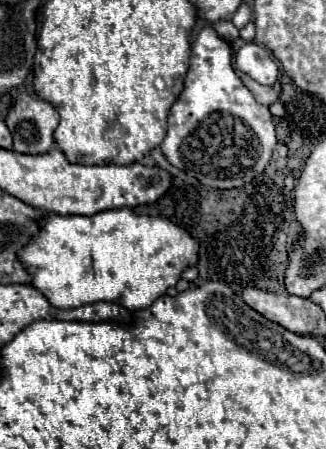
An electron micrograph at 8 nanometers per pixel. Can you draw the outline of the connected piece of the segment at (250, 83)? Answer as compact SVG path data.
M239 72L239 78L251 90L251 94L255 96L255 100L259 104L269 106L269 104L273 104L279 98L279 86L263 86L263 84L257 84L253 78L249 78L247 74L241 74L241 72Z

